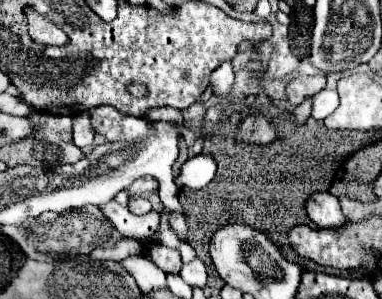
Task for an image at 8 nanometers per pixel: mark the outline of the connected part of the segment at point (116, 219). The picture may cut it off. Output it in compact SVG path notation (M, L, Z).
M115 201L107 203L101 211L123 237L129 237L135 241L151 239L157 231L157 225L159 225L159 213L157 211L151 211L147 215L137 217L127 207L121 207Z

